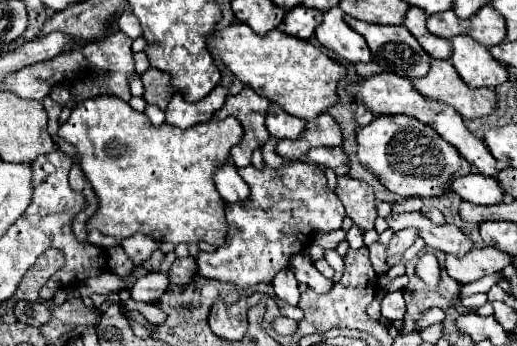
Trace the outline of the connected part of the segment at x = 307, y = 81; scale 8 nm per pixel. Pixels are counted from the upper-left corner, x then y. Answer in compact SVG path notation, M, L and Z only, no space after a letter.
M235 23L221 35L211 37L209 49L213 57L229 67L239 81L253 87L269 101L281 105L287 113L305 121L315 119L319 113L325 113L339 101L337 85L347 75L347 69L339 61L327 57L309 41L295 39L279 29L259 37L245 23Z

